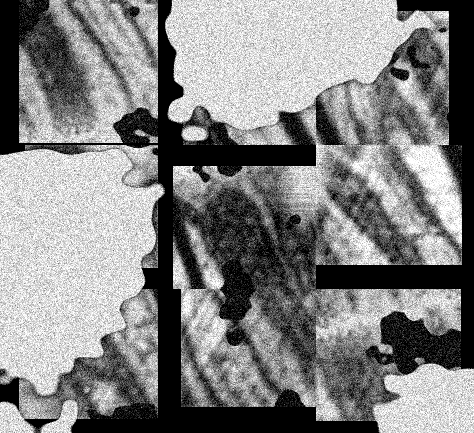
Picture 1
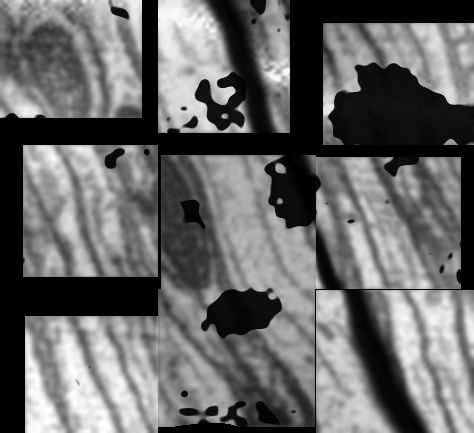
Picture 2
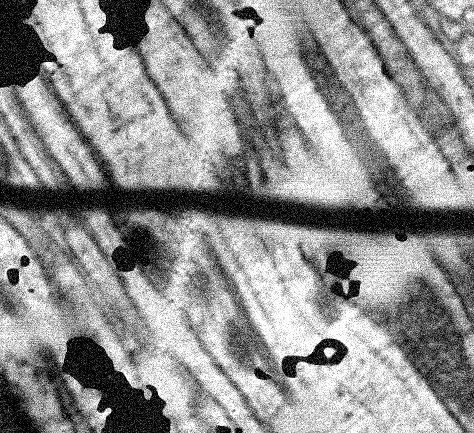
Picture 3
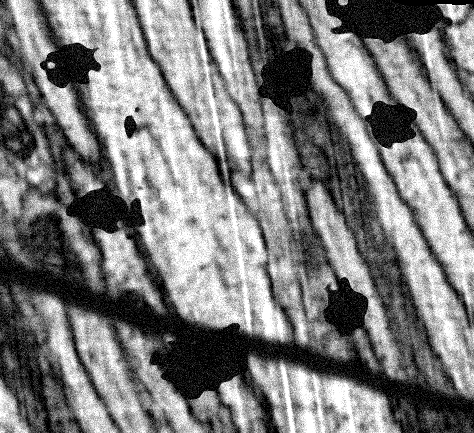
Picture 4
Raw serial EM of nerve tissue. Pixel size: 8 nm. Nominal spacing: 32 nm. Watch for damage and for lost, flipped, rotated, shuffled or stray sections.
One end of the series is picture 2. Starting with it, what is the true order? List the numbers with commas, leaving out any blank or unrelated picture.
2, 4, 1, 3

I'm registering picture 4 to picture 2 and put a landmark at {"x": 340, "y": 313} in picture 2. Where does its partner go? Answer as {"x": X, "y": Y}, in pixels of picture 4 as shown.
{"x": 353, "y": 392}

